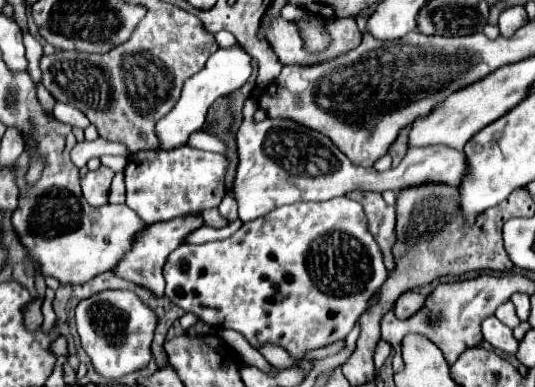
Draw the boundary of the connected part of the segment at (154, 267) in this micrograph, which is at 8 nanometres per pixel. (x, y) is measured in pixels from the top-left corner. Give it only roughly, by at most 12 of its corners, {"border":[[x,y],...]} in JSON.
{"border":[[201,215],[147,225],[115,275],[163,297],[163,261]]}

